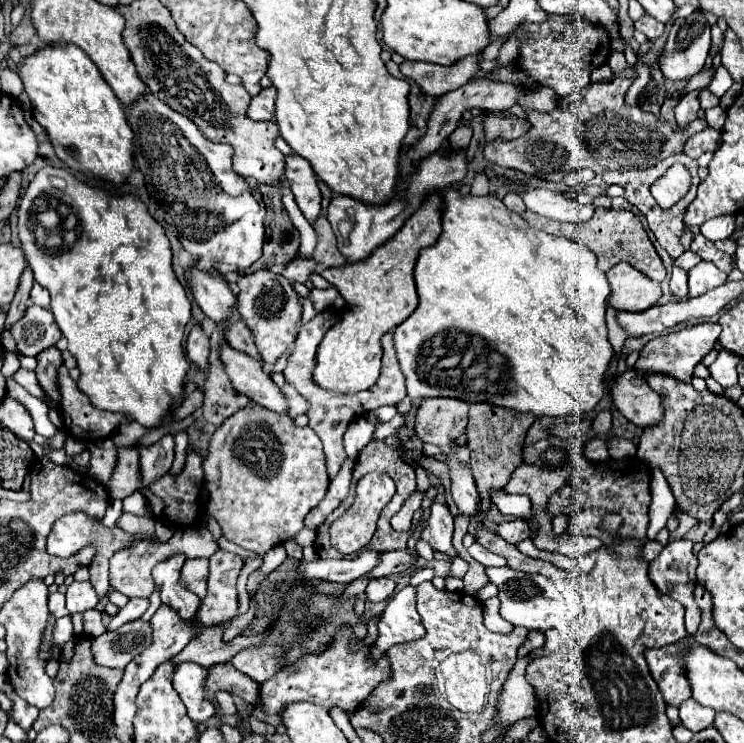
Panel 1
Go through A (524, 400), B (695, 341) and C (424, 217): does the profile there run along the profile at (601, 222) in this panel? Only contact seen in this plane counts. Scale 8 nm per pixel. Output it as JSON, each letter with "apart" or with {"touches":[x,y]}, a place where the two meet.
{"A":{"touches":[591,252]},"B":"apart","C":"apart"}

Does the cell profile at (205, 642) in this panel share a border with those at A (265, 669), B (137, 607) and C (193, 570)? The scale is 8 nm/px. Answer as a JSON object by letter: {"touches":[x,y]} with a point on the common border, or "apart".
{"A":{"touches":[243,649]},"B":"apart","C":"apart"}

